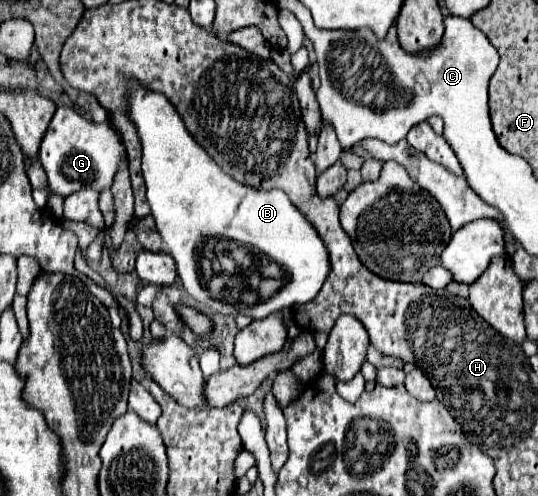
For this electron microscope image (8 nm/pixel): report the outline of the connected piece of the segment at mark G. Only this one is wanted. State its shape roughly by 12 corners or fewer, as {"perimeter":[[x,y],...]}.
{"perimeter":[[58,106],[40,144],[50,190],[110,190],[126,160],[110,122]]}

